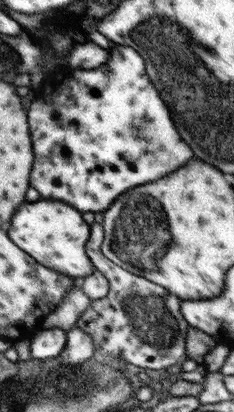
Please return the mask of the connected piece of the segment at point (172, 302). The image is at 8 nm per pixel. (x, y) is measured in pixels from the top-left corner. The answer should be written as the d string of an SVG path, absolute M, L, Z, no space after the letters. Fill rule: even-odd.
M94 223L90 239L86 243L86 251L95 269L108 279L109 292L104 298L93 300L76 324L93 338L94 360L114 366L114 361L119 359L122 363L132 363L136 367L154 369L157 372L168 369L185 355L189 326L180 314L180 299L176 299L176 295L168 295L164 287L140 275L128 273L120 265L112 263L100 253L102 243L104 243L104 231L98 223Z

